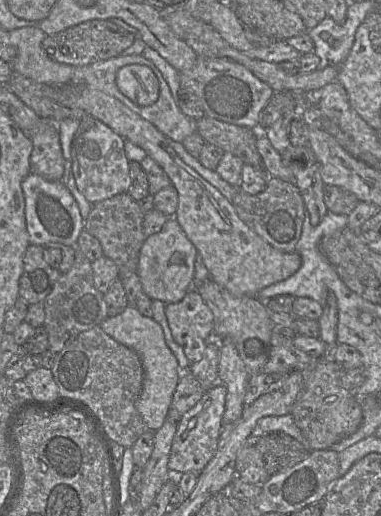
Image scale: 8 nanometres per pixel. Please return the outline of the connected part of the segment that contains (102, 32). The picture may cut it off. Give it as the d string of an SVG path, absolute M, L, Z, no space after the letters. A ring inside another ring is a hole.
M95 19L47 36L42 42L42 47L48 57L56 62L73 66L85 66L121 56L122 52L133 44L134 38L134 34L110 19Z

